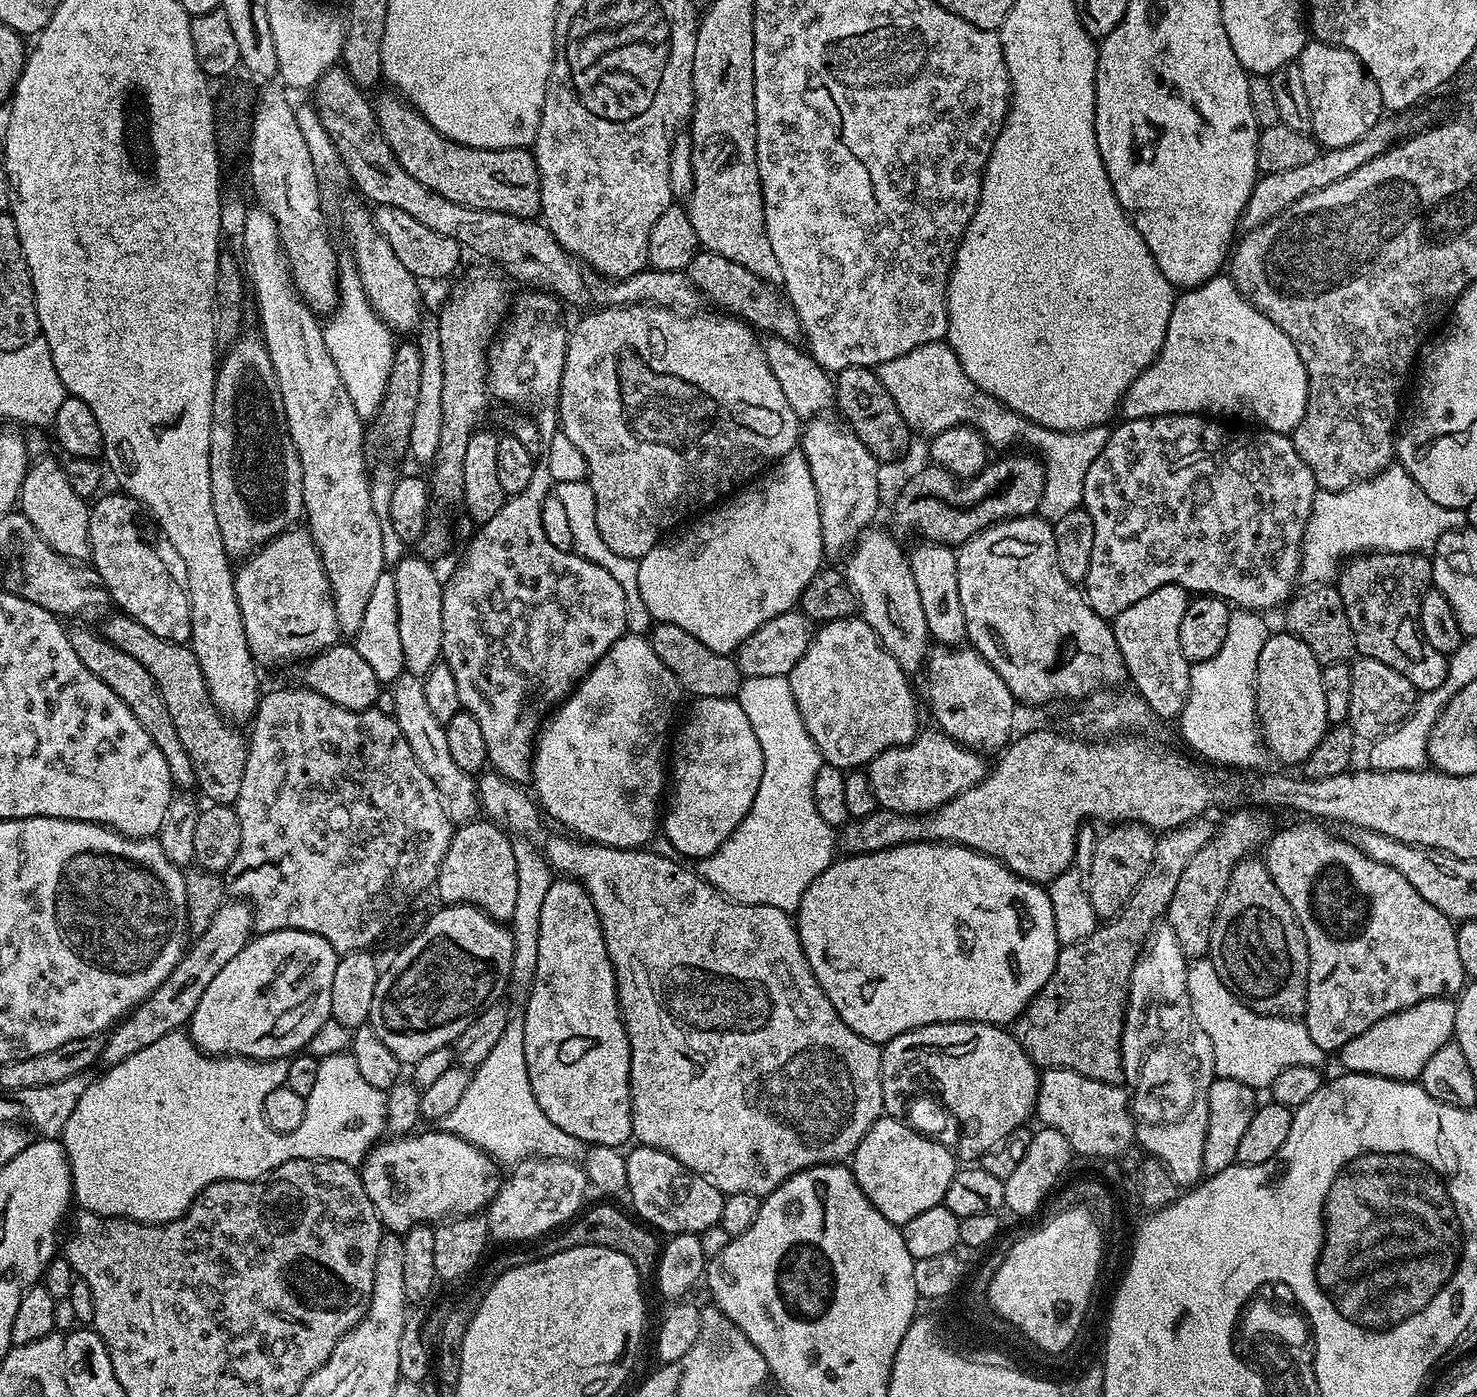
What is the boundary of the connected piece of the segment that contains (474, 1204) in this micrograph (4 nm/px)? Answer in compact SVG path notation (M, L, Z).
M455 1132L406 1134L375 1145L360 1166L361 1180L367 1197L374 1204L381 1225L389 1232L402 1236L415 1225L441 1221L450 1215L475 1215L483 1211L496 1196L502 1178L497 1161L459 1137Z

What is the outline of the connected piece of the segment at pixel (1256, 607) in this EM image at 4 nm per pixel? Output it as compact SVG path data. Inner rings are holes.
M1197 414L1195 416L1151 416L1150 418L1138 418L1137 420L1124 420L1120 422L1120 425L1115 425L1111 429L1109 441L1106 442L1106 446L1098 454L1098 458L1091 463L1090 470L1086 473L1084 499L1082 503L1082 508L1088 512L1094 524L1094 548L1093 553L1090 554L1090 566L1082 583L1082 591L1088 598L1088 604L1099 616L1114 618L1118 614L1122 614L1122 610L1126 610L1126 606L1134 606L1134 602L1138 602L1138 598L1146 598L1146 594L1158 590L1158 586L1166 586L1167 584L1182 586L1190 594L1218 596L1221 600L1228 601L1229 605L1235 606L1236 608L1246 608L1259 613L1263 613L1265 611L1264 608L1278 607L1277 609L1279 609L1281 606L1287 605L1290 597L1293 595L1294 589L1297 587L1295 584L1298 584L1298 577L1300 575L1300 547L1304 541L1304 531L1306 530L1308 519L1314 506L1314 494L1318 490L1316 479L1314 478L1314 474L1310 474L1310 466L1306 466L1306 462L1302 462L1302 454L1298 454L1298 450L1292 444L1291 435L1267 430L1249 430L1244 426L1236 426L1240 428L1227 428L1224 424L1227 423L1221 422L1216 418L1209 418L1203 414Z

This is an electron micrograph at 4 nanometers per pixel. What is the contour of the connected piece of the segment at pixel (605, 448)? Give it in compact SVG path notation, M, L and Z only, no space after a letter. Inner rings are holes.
M625 304L623 306L604 306L599 310L592 310L589 316L584 316L577 322L568 334L568 349L566 350L566 362L564 363L564 373L560 383L560 398L558 401L558 411L560 414L560 432L578 448L587 464L587 482L594 490L594 498L597 499L597 524L598 531L603 541L624 558L630 558L639 561L640 557L646 555L650 549L659 544L662 537L669 530L683 525L689 518L711 509L717 502L723 501L729 494L735 493L741 486L747 485L753 478L759 477L773 462L782 459L786 453L793 451L797 447L798 441L802 436L801 421L790 410L790 402L786 399L786 394L782 391L777 378L770 371L770 366L765 358L764 347L761 341L757 340L755 329L746 324L746 322L733 316L716 314L720 316L700 316L701 314L681 314L672 312L668 308L660 308L657 304Z

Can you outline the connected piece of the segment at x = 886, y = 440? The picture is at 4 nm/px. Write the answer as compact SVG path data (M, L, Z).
M850 366L846 370L835 373L836 386L835 407L840 407L839 415L843 423L852 429L853 434L860 439L862 446L874 454L881 464L902 460L914 437L913 429L909 428L906 418L898 414L898 406L894 406L894 398L886 391L886 386L870 368Z

